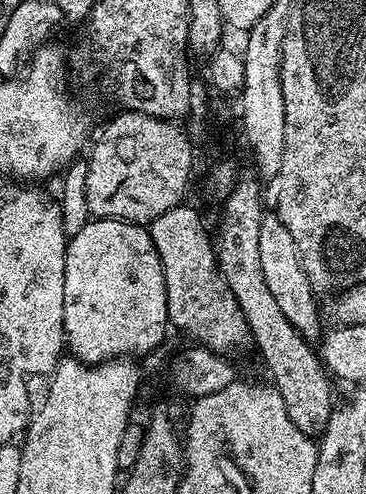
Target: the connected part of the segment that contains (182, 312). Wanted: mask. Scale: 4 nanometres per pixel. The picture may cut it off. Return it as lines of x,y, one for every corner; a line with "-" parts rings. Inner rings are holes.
188,204
169,208
161,216
149,223
151,239
161,256
161,266
165,272
167,292
167,321
172,327
184,330
200,347
213,353
233,355
243,345
250,343
251,329
229,284
219,270
217,246
207,235
199,214

